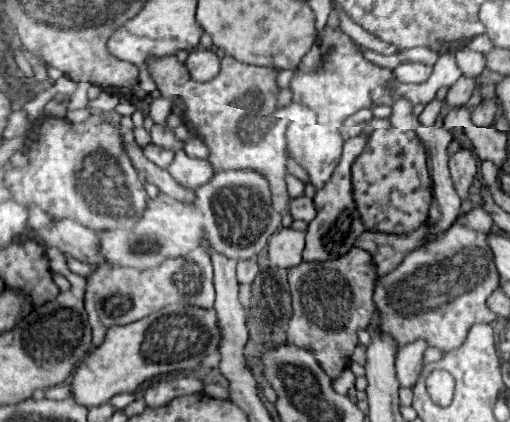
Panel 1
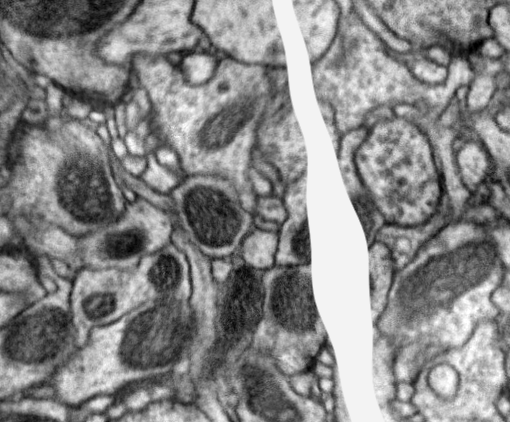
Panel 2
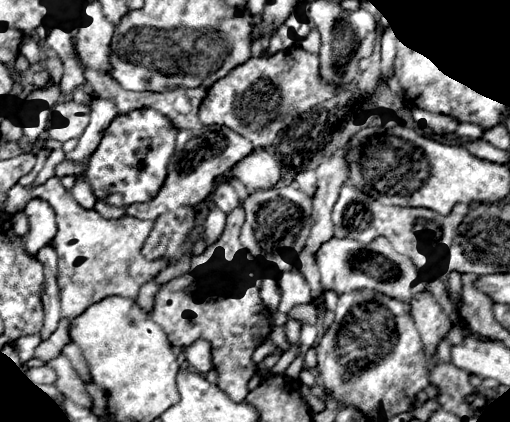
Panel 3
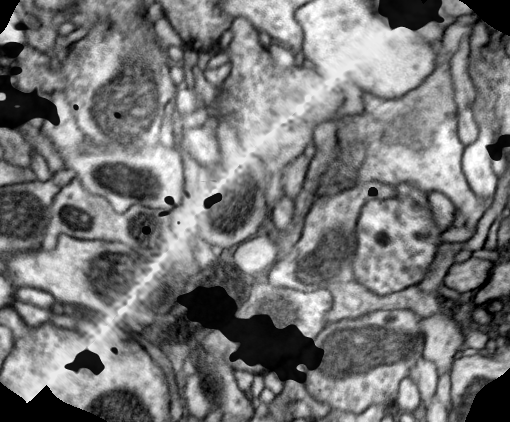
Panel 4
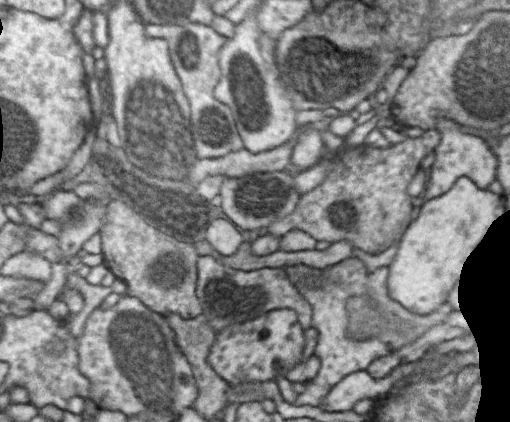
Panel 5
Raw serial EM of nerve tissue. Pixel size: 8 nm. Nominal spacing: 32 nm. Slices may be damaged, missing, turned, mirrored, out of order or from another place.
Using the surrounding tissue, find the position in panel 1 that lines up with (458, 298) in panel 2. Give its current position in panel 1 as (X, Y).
(452, 304)

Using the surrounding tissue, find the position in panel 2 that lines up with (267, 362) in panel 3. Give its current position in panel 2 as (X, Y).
(133, 104)

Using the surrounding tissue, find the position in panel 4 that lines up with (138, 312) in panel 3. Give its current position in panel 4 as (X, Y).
(361, 82)

